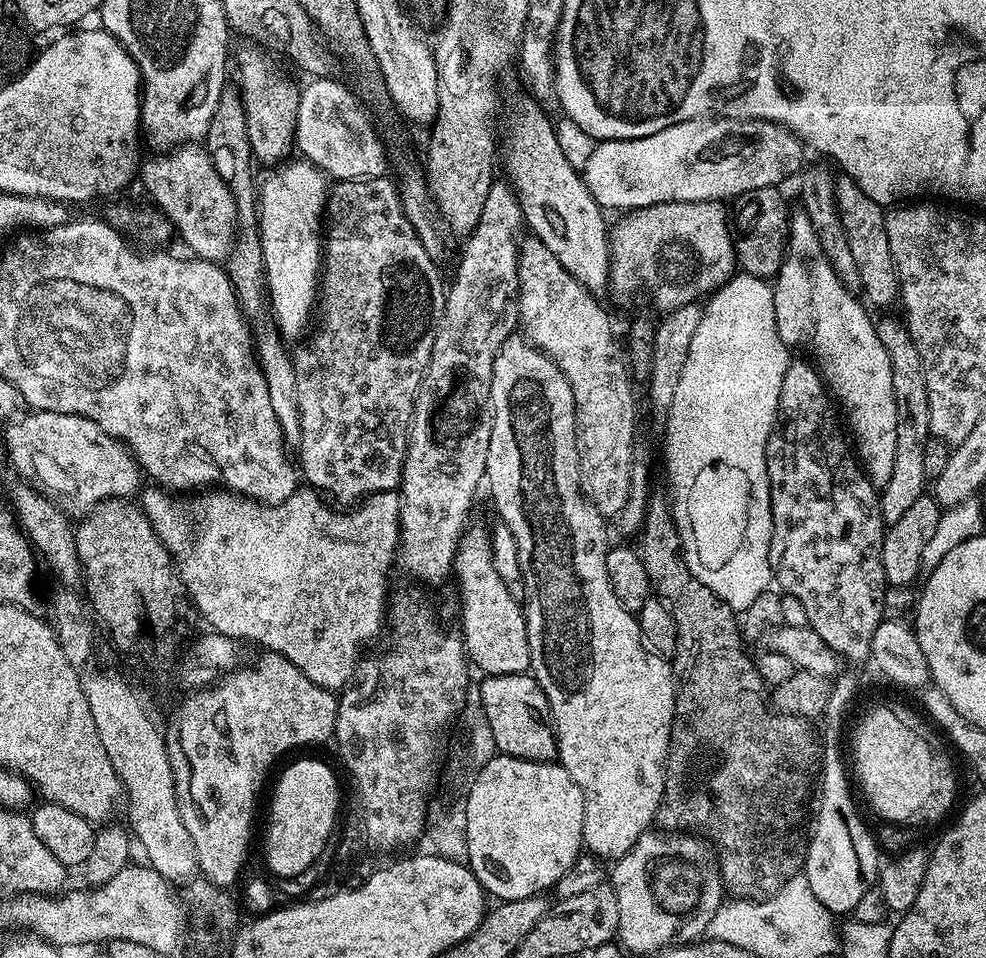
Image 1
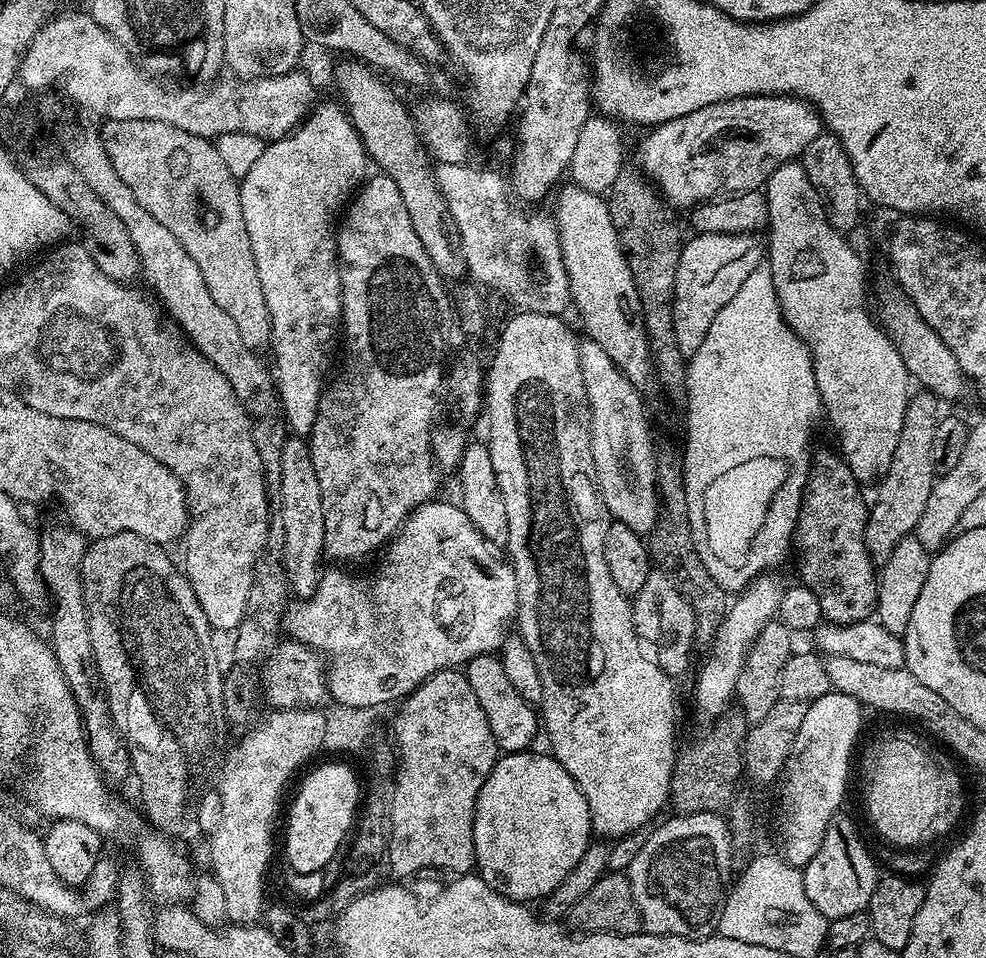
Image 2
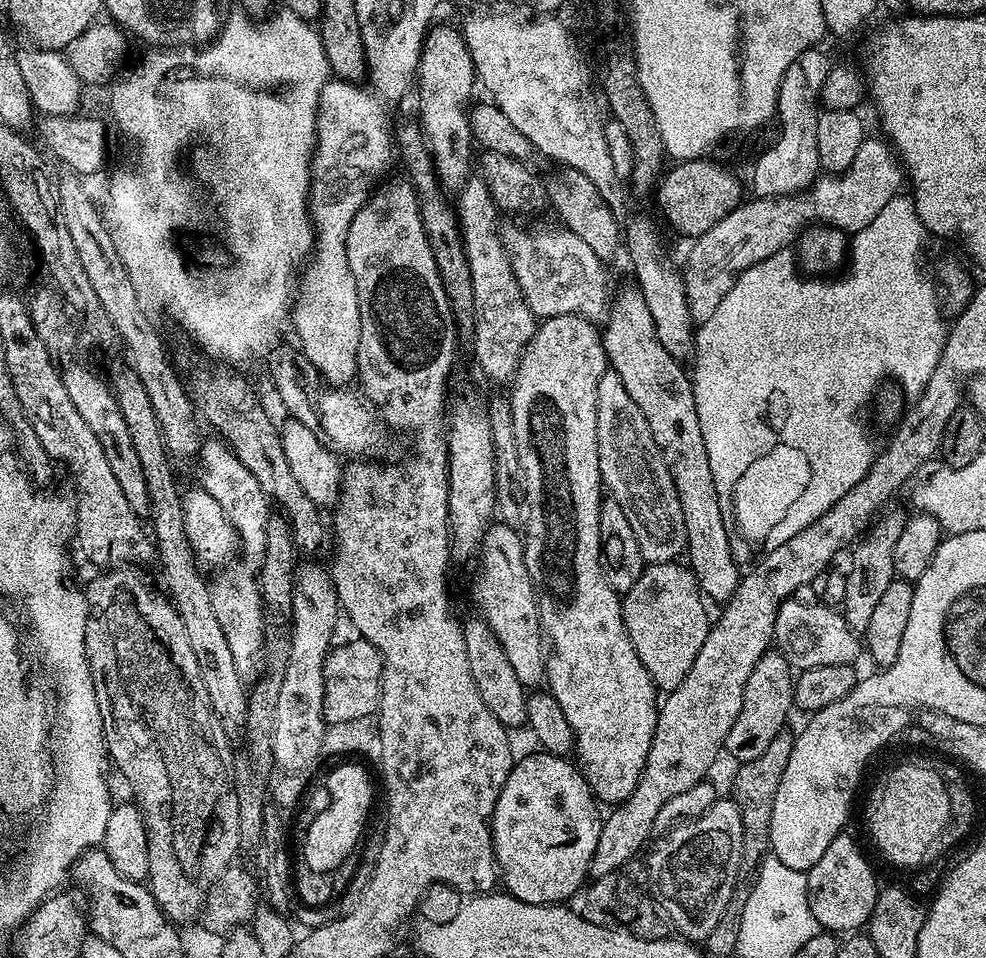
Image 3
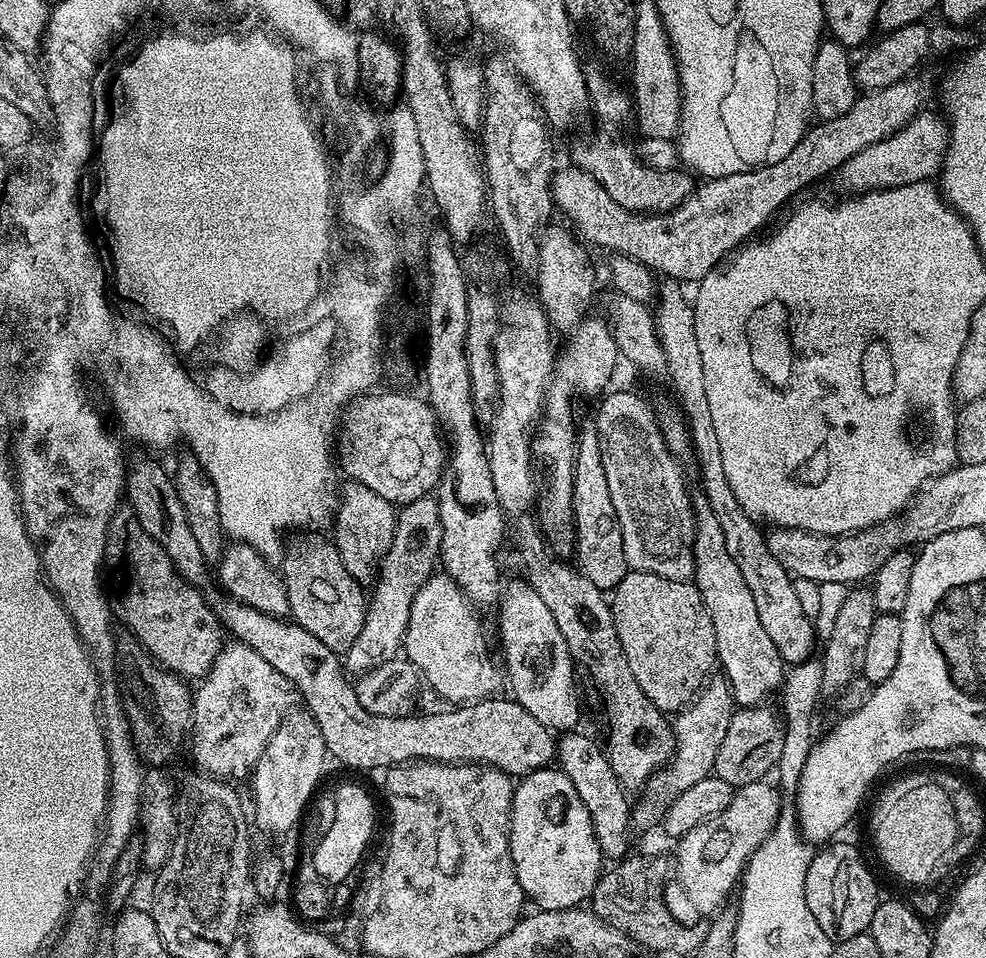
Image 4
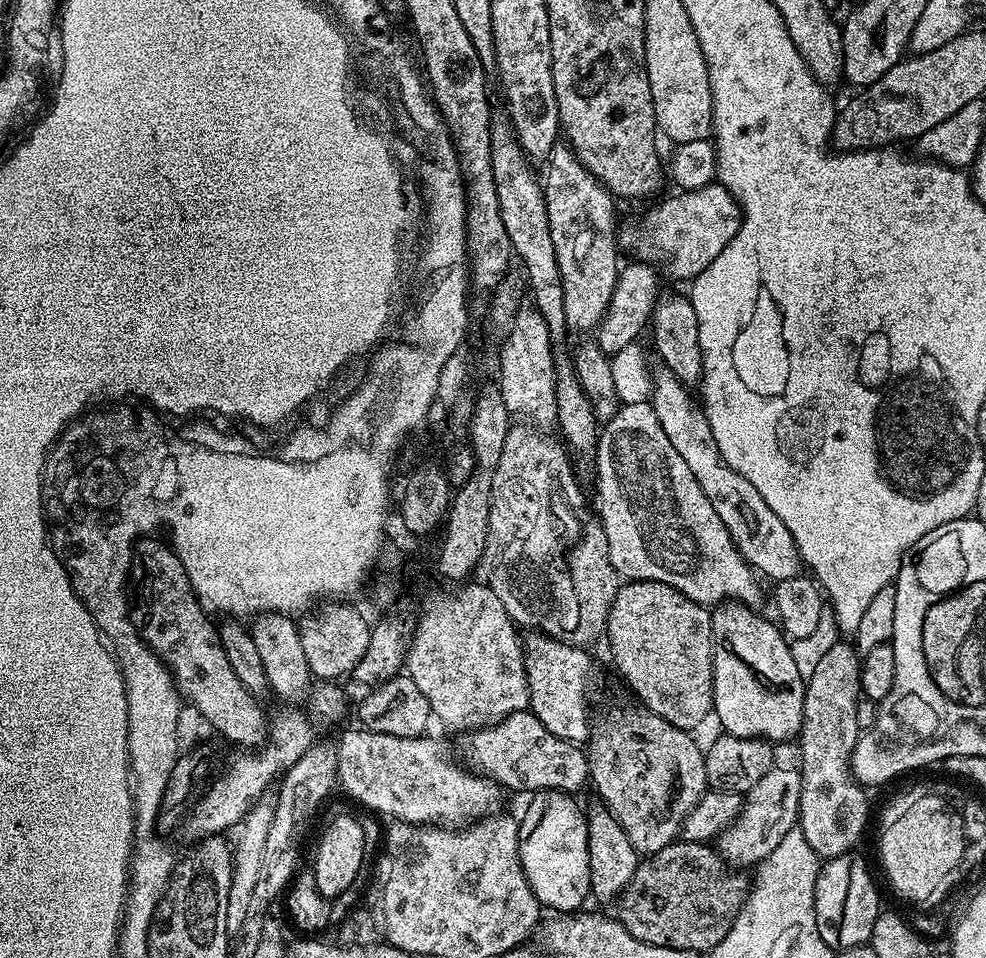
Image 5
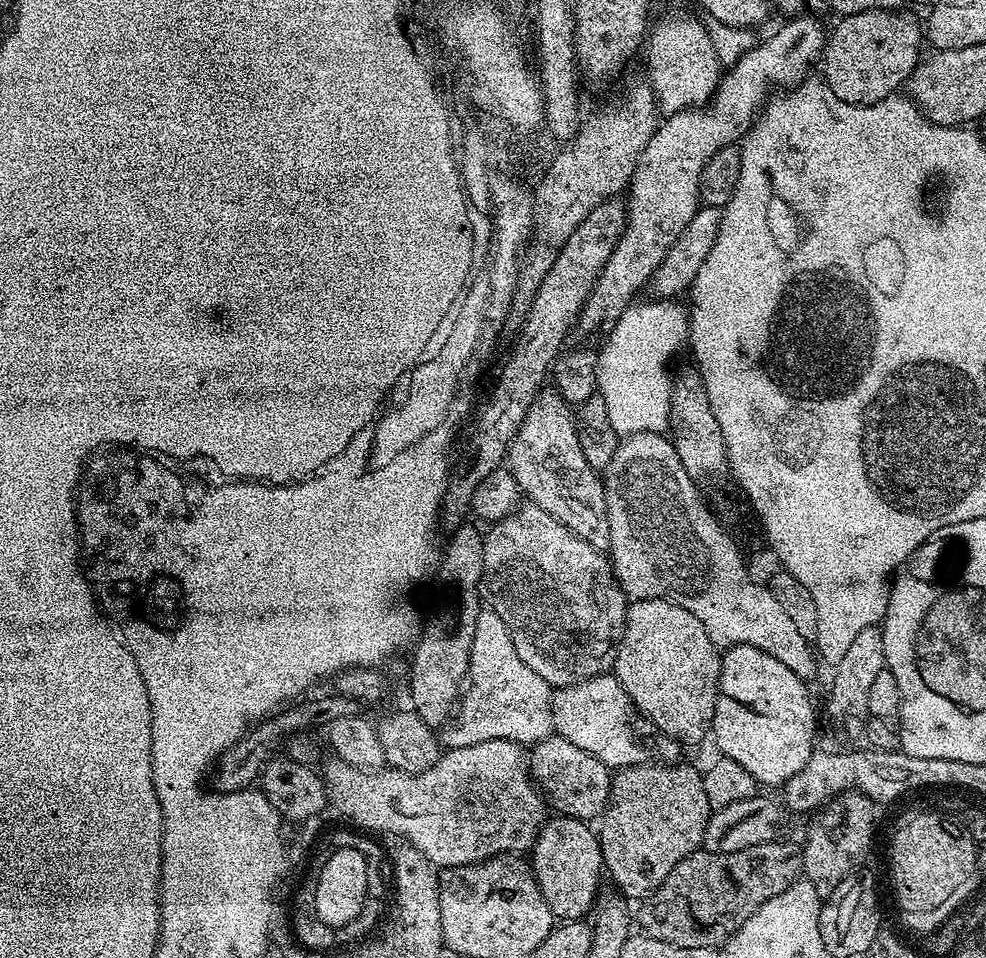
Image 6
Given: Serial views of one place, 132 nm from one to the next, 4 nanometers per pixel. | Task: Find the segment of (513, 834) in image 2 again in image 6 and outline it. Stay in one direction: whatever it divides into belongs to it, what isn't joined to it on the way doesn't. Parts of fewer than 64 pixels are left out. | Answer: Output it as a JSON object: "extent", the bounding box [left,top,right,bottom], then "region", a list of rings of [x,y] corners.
{"extent":[530,814,604,921],"region":[[[559,814],[553,817],[541,824],[540,833],[530,849],[532,874],[542,890],[542,898],[546,898],[546,906],[550,906],[557,921],[584,920],[591,913],[602,888],[600,876],[602,880],[604,859],[600,838],[583,820]]]}

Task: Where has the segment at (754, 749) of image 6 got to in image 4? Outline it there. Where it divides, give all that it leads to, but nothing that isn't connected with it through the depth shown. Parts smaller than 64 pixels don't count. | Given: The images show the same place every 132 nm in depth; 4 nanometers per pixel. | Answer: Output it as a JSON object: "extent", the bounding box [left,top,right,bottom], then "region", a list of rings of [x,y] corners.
{"extent":[691,490,785,705],"region":[[[700,490],[693,491],[691,497],[692,512],[696,515],[692,574],[696,588],[702,594],[706,614],[710,614],[710,622],[714,622],[719,671],[724,671],[721,672],[723,679],[728,681],[737,705],[763,705],[767,696],[776,692],[785,680],[784,659],[778,654],[774,642],[770,642],[762,622],[758,622],[754,594],[750,594],[750,586],[746,586],[742,579],[742,570],[738,570],[734,558],[727,553],[726,538],[722,535],[722,526],[718,526],[718,518],[714,518],[710,502]]]}

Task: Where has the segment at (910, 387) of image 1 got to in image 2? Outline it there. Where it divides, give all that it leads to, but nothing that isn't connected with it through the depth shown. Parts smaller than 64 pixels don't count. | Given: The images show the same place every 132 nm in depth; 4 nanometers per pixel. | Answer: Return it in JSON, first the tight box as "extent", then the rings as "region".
{"extent":[864,390,942,565],"region":[[[916,390],[909,395],[902,434],[898,434],[898,446],[894,446],[894,458],[886,474],[875,485],[876,497],[873,500],[871,497],[868,521],[864,527],[866,550],[873,565],[884,565],[886,558],[894,554],[894,546],[913,535],[918,526],[918,518],[922,518],[926,498],[930,498],[930,490],[938,475],[932,465],[930,449],[934,447],[936,421],[942,416],[940,407],[941,401],[933,392]]]}

